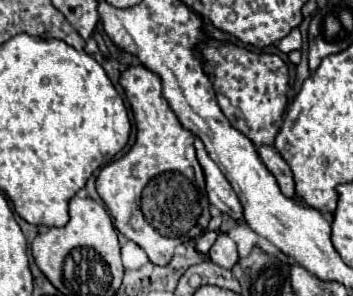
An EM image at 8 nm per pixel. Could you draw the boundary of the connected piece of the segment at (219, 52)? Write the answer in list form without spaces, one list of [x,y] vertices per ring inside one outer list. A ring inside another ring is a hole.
[[[210,40],[200,46],[202,58],[206,60],[206,72],[212,78],[218,104],[226,118],[246,134],[254,146],[268,146],[276,140],[282,126],[282,114],[288,104],[288,66],[280,56],[274,54],[254,54],[232,44],[222,44]]]

